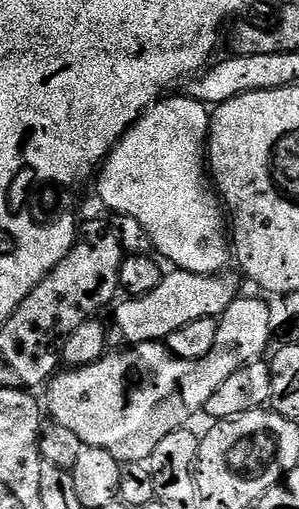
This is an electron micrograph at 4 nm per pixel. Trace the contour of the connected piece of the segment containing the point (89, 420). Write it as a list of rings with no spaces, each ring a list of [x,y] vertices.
[[[239,295],[234,298],[228,311],[222,313],[216,331],[216,343],[212,343],[212,351],[208,351],[204,359],[193,361],[174,357],[165,344],[157,341],[140,343],[121,351],[110,351],[91,365],[70,367],[55,373],[44,389],[45,412],[49,420],[60,423],[60,427],[69,427],[82,440],[83,446],[108,451],[108,455],[123,463],[149,462],[152,451],[156,451],[158,444],[167,435],[172,435],[172,431],[187,428],[191,424],[190,420],[205,410],[208,399],[212,399],[212,395],[220,391],[220,387],[234,372],[259,360],[265,354],[262,352],[271,348],[270,333],[272,334],[270,305],[257,301],[254,297]]]

